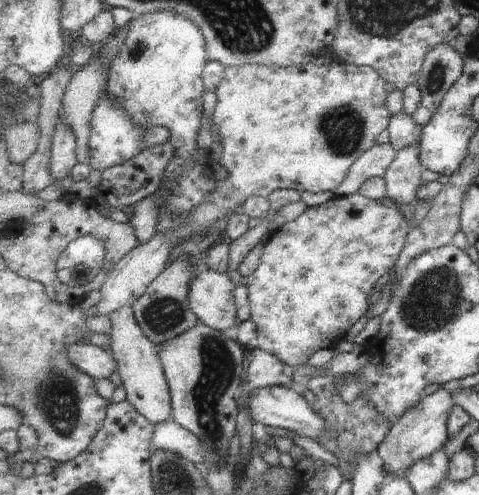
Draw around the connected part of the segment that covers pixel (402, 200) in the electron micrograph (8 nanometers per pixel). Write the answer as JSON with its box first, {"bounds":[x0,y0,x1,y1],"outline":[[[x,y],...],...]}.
{"bounds":[383,146,425,208],"outline":[[[407,146],[407,148],[403,148],[398,152],[397,158],[383,175],[387,183],[389,198],[393,201],[393,204],[401,208],[405,204],[409,206],[409,204],[416,201],[417,190],[424,181],[422,177],[424,172],[425,168],[420,161],[420,146]]]}

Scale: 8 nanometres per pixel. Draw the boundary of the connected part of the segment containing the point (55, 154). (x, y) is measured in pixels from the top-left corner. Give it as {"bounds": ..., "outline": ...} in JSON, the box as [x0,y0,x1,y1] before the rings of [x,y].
{"bounds":[49,119,77,182],"outline":[[[61,119],[57,130],[55,130],[52,150],[51,150],[51,162],[49,162],[49,170],[53,174],[53,178],[57,182],[61,182],[64,178],[67,178],[73,170],[77,162],[77,140],[75,140],[75,132],[73,128]]]}

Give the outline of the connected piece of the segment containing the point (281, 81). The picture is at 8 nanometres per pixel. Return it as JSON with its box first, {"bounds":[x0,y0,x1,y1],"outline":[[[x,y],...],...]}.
{"bounds":[94,61,392,316],"outline":[[[335,61],[330,65],[321,65],[315,66],[313,62],[305,63],[299,65],[298,67],[279,67],[277,65],[271,66],[257,66],[257,65],[241,65],[239,67],[226,67],[223,80],[219,85],[219,88],[216,90],[217,102],[214,106],[214,111],[212,113],[213,122],[218,126],[218,130],[220,131],[220,138],[222,143],[222,153],[220,155],[220,162],[222,166],[229,172],[228,177],[223,181],[220,180],[219,184],[217,184],[217,188],[215,188],[215,192],[211,192],[211,196],[207,196],[207,200],[203,200],[201,202],[201,206],[197,206],[193,212],[191,212],[191,216],[189,218],[183,219],[183,222],[180,224],[181,228],[177,228],[177,230],[169,230],[167,234],[159,234],[157,233],[153,240],[149,240],[149,242],[145,242],[145,244],[140,244],[133,250],[133,252],[129,252],[113,270],[111,270],[111,274],[109,274],[109,278],[102,284],[100,288],[101,300],[96,304],[95,314],[94,316],[107,316],[109,314],[113,314],[113,312],[117,312],[119,308],[125,308],[125,306],[133,306],[145,292],[147,292],[147,287],[151,286],[151,283],[154,282],[155,279],[158,278],[159,275],[168,267],[169,258],[171,258],[171,248],[175,248],[175,246],[179,246],[181,242],[185,242],[185,240],[189,240],[189,238],[193,238],[195,234],[199,234],[199,232],[205,232],[205,230],[209,230],[209,228],[213,228],[215,226],[215,222],[221,222],[221,220],[225,220],[225,218],[229,219],[231,215],[237,212],[240,208],[239,206],[243,206],[247,199],[251,196],[265,196],[268,198],[270,194],[278,191],[279,189],[295,189],[299,192],[303,192],[303,190],[308,190],[309,192],[332,192],[334,193],[343,182],[345,182],[345,178],[347,178],[347,174],[349,174],[349,170],[351,167],[365,152],[367,152],[370,148],[373,148],[377,144],[377,136],[381,134],[381,132],[385,132],[390,127],[390,120],[392,117],[391,112],[387,108],[387,84],[385,84],[386,80],[383,80],[380,72],[377,72],[371,66],[357,66],[352,64],[343,63],[340,61]]]}

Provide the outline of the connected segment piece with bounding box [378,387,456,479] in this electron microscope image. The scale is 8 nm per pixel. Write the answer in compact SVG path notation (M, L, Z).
M440 387L434 393L424 396L391 427L391 432L378 448L379 456L384 462L383 468L387 471L389 479L397 478L397 476L407 479L407 472L413 468L415 462L421 462L423 458L433 456L445 446L450 438L448 435L449 416L455 405L452 393Z

